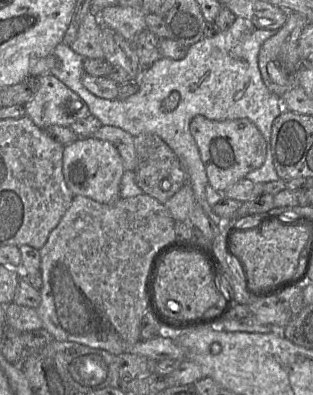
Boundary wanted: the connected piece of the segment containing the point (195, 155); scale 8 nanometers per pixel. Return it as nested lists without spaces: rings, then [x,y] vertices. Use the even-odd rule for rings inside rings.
[[[236,16],[234,23],[227,30],[217,32],[209,38],[202,38],[189,46],[182,59],[161,57],[154,62],[146,71],[141,72],[138,91],[126,99],[104,99],[87,90],[81,81],[85,58],[63,42],[58,44],[52,53],[57,58],[57,67],[50,74],[75,92],[86,103],[90,115],[95,116],[102,125],[121,128],[134,137],[141,133],[159,136],[183,165],[187,173],[187,183],[193,190],[194,202],[200,205],[211,220],[219,220],[206,199],[208,178],[189,125],[198,115],[214,121],[249,119],[264,137],[267,152],[262,166],[247,174],[245,179],[255,183],[279,179],[272,160],[271,128],[284,107],[281,98],[271,92],[264,83],[258,66],[260,48],[275,32],[257,28],[250,20]],[[171,93],[179,95],[179,102],[173,110],[166,110],[162,102]]]

